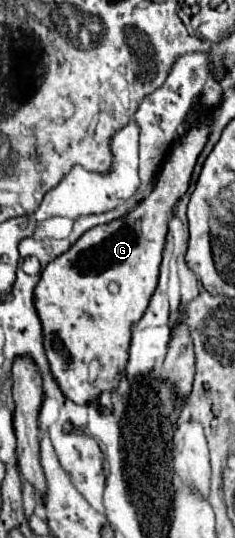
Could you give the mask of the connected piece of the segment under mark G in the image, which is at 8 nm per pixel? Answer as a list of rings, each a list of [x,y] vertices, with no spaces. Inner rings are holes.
[[[196,109],[196,113],[198,117],[192,119],[190,129],[182,137],[180,145],[174,147],[170,161],[162,167],[162,173],[158,175],[152,193],[142,203],[138,203],[128,215],[84,233],[66,253],[62,253],[52,263],[48,263],[48,267],[42,271],[42,279],[34,289],[34,305],[42,321],[44,349],[50,365],[50,373],[58,383],[62,395],[76,405],[88,405],[98,401],[102,393],[110,393],[118,389],[120,379],[124,377],[128,363],[128,347],[132,339],[132,325],[144,315],[148,301],[158,283],[168,221],[172,217],[176,201],[188,189],[194,163],[210,133],[212,115],[202,117],[200,109]],[[110,285],[116,285],[116,291],[110,291]]]

